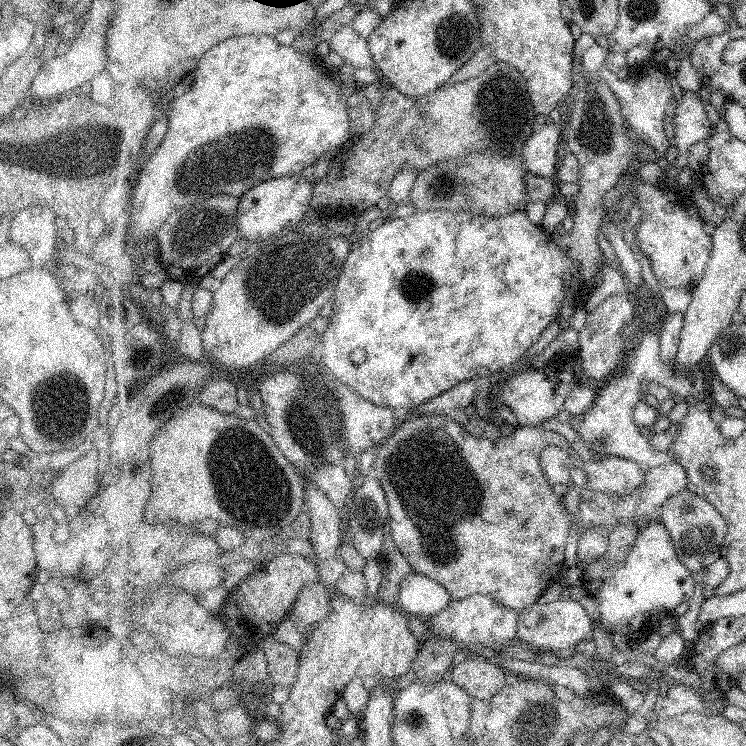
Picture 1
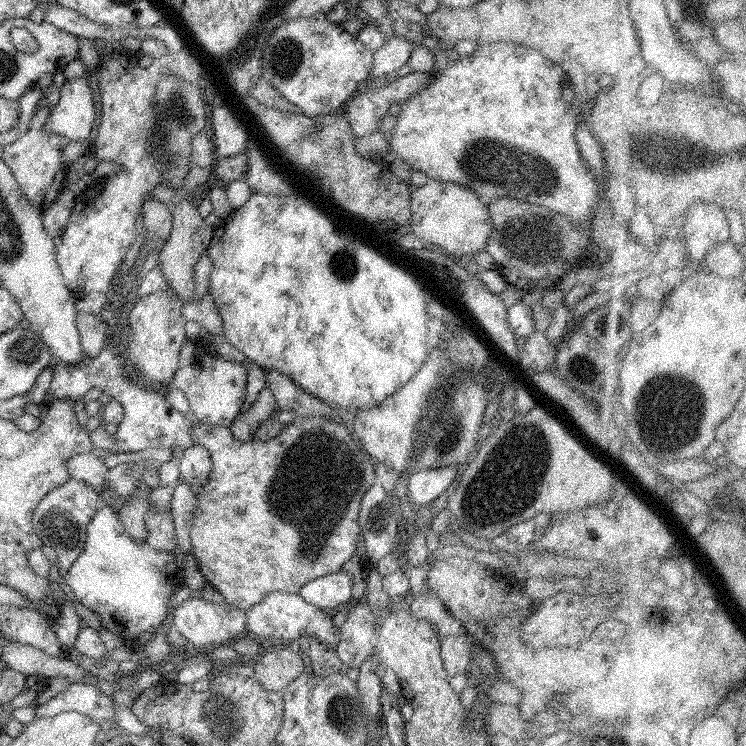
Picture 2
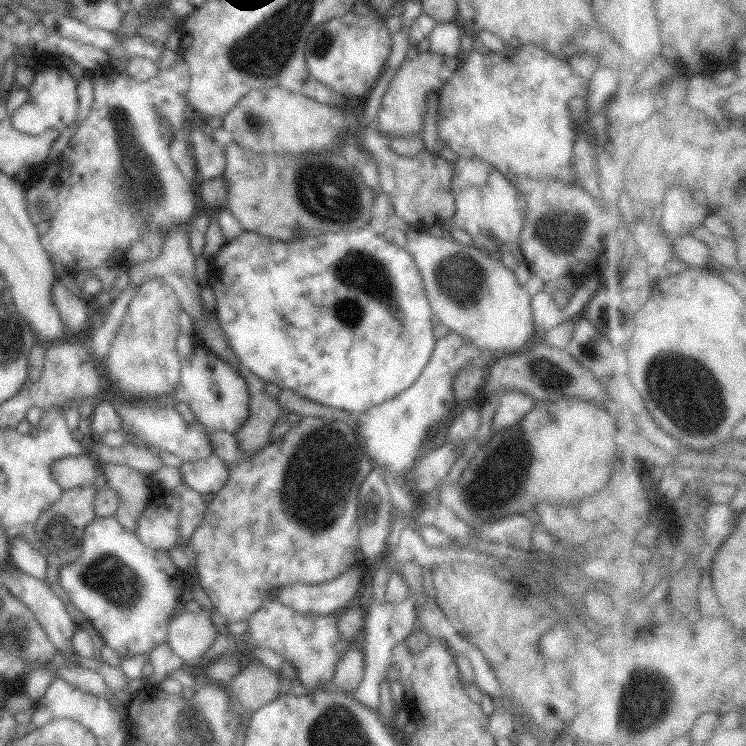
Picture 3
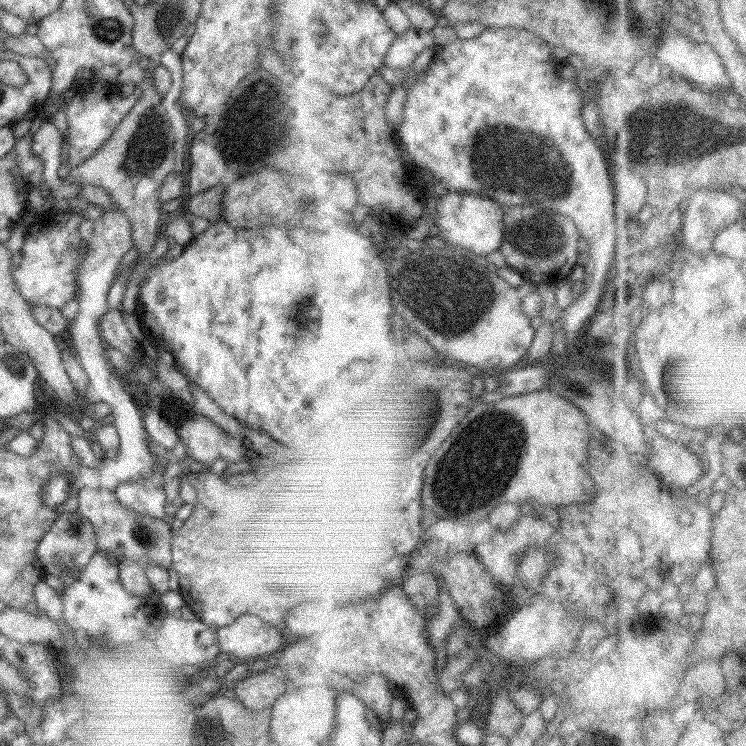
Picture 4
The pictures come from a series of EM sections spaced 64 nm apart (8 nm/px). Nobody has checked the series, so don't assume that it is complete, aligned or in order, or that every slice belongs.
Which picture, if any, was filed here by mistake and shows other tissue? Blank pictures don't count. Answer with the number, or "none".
none

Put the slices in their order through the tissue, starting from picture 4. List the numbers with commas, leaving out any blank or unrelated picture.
4, 1, 2, 3

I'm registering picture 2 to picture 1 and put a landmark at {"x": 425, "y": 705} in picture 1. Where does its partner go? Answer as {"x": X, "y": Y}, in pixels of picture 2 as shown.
{"x": 325, "y": 694}

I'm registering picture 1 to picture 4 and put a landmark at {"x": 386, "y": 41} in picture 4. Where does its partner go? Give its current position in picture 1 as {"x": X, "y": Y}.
{"x": 376, "y": 44}

